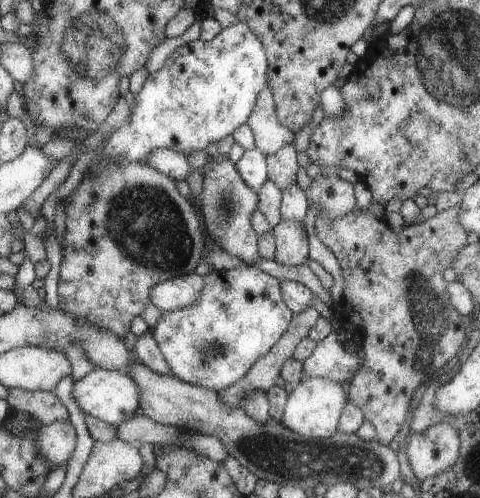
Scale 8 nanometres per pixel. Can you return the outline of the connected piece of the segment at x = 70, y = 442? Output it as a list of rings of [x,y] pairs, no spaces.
[[[70,420],[54,424],[42,423],[38,430],[38,444],[45,460],[52,464],[52,471],[66,464],[78,446],[78,430]]]

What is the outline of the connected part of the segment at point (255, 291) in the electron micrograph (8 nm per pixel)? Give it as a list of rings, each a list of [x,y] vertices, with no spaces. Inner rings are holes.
[[[245,263],[232,270],[214,269],[210,274],[206,274],[206,276],[204,276],[203,292],[200,294],[198,302],[192,304],[192,306],[180,308],[180,310],[170,310],[170,312],[163,311],[163,316],[152,329],[152,332],[154,333],[156,342],[163,351],[164,358],[168,361],[168,364],[171,365],[171,374],[174,377],[179,378],[182,382],[194,386],[202,386],[208,388],[208,390],[214,390],[214,392],[219,393],[226,387],[230,387],[231,384],[234,384],[236,380],[242,379],[243,376],[251,370],[256,360],[258,360],[260,356],[264,356],[266,352],[270,351],[271,348],[275,346],[276,342],[280,340],[284,332],[291,326],[291,320],[294,316],[295,313],[291,311],[291,308],[288,308],[286,301],[283,299],[282,281],[263,272],[257,266],[254,266],[254,264],[247,265]]]

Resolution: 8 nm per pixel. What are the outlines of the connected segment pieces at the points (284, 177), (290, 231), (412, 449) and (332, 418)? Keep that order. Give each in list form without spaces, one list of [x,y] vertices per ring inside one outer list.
[[[293,144],[283,146],[274,152],[274,154],[266,155],[267,176],[272,182],[276,182],[283,190],[288,186],[292,186],[298,178],[298,158],[297,150]]]
[[[281,220],[279,224],[273,228],[276,258],[278,264],[286,264],[286,266],[296,266],[306,262],[308,258],[308,240],[306,240],[306,232],[300,226],[300,222],[292,222],[292,220]]]
[[[442,422],[410,435],[406,454],[419,482],[448,470],[456,462],[460,450],[460,434],[456,428]]]
[[[324,377],[301,380],[289,394],[280,422],[304,438],[326,440],[338,431],[339,420],[348,401],[349,392],[340,382]]]

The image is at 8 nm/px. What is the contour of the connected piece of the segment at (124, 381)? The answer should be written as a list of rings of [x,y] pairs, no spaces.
[[[96,367],[83,379],[75,382],[71,389],[85,413],[105,420],[112,429],[117,429],[119,425],[132,420],[132,417],[139,413],[140,388],[128,372]]]

